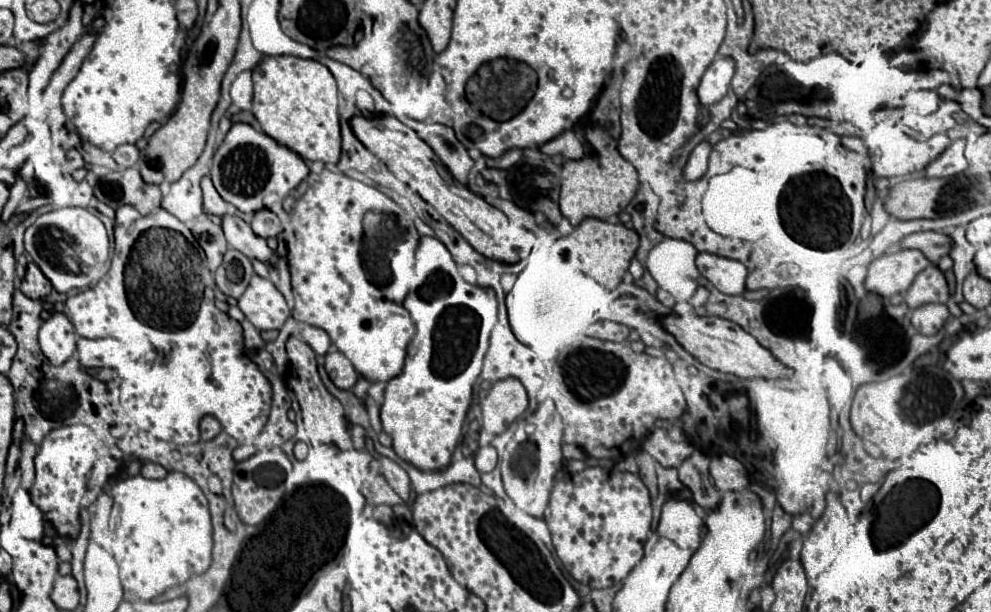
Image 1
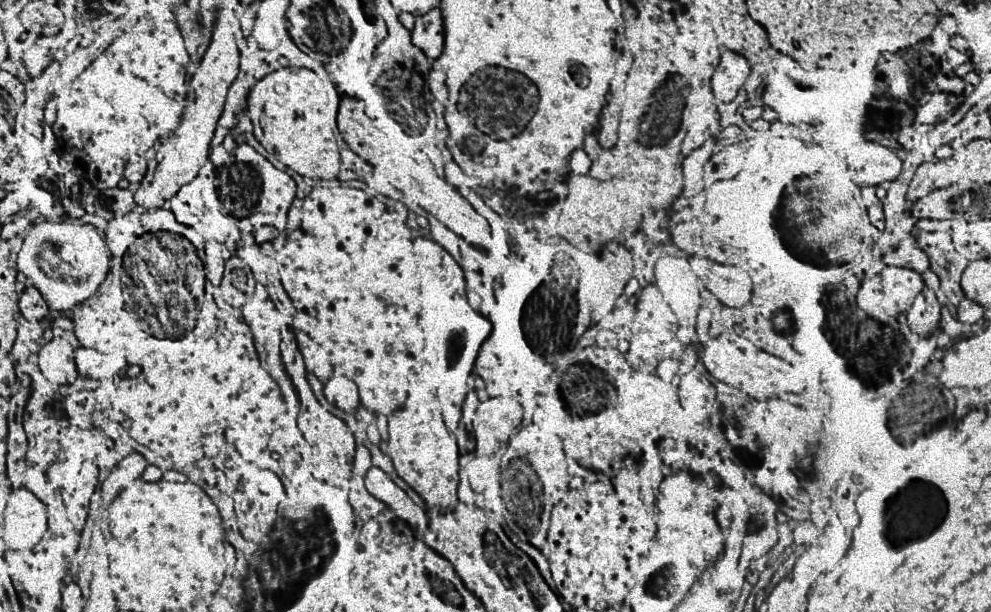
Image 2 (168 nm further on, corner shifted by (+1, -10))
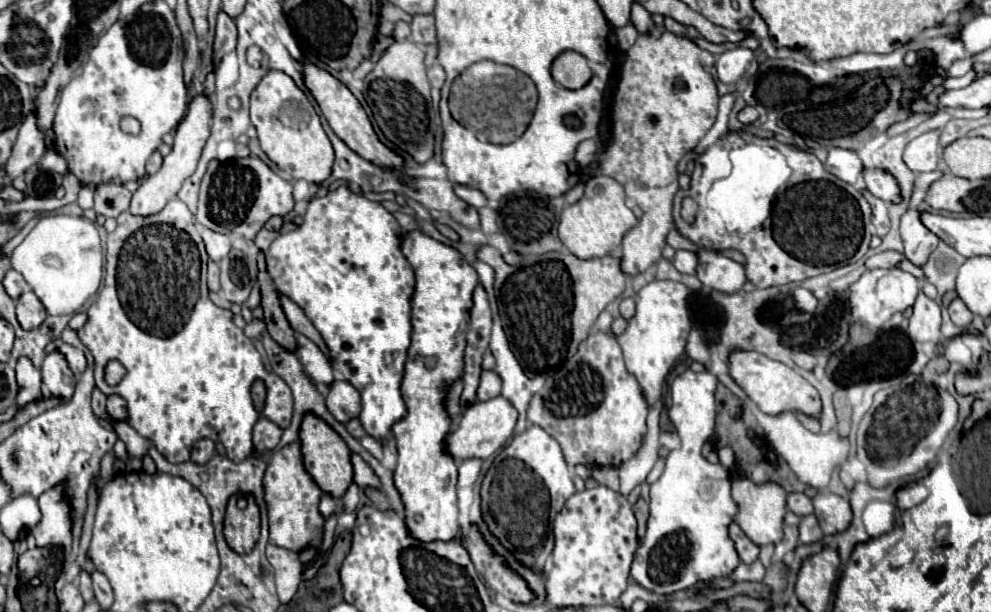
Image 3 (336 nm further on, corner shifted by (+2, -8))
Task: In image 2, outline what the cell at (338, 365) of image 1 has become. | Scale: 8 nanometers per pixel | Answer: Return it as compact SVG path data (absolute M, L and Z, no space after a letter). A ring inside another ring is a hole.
M334 373L328 381L326 381L326 387L324 387L324 393L326 397L336 403L340 409L344 411L356 411L358 407L358 401L360 401L360 395L358 395L358 387L352 379L348 379L348 375L340 375L340 373Z

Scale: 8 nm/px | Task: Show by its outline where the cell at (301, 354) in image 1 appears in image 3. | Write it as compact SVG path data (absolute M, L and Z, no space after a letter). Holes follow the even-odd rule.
M305 413L301 429L299 429L299 443L303 453L303 465L307 473L313 477L313 481L325 491L331 493L335 499L341 499L353 481L353 465L351 465L351 451L345 445L343 437L327 425L323 419L315 417L313 413Z

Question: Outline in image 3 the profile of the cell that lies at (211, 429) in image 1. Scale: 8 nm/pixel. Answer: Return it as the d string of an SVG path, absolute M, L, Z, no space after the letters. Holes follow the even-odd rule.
M201 439L193 445L193 451L191 451L191 461L195 463L207 463L211 459L211 455L215 453L215 443L211 439Z

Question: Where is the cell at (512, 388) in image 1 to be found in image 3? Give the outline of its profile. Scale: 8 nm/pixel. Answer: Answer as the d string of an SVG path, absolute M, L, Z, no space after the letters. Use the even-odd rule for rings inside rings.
M499 395L489 401L477 401L475 405L469 405L465 409L459 429L449 433L449 437L445 441L447 451L455 457L455 461L463 461L463 459L471 459L471 457L487 459L495 451L499 451L505 445L505 441L513 435L515 423L517 423L517 409L511 405L509 399Z

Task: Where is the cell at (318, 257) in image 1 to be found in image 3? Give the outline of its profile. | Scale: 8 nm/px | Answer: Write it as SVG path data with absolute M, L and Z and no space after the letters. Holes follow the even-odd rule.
M347 185L329 191L325 197L315 197L307 205L303 223L279 235L267 257L267 273L275 287L295 301L315 325L329 347L329 361L333 369L343 375L361 393L361 423L375 439L385 439L391 425L405 415L405 401L401 397L403 365L411 345L411 297L415 291L415 271L401 253L401 225L397 219L375 201L353 193Z

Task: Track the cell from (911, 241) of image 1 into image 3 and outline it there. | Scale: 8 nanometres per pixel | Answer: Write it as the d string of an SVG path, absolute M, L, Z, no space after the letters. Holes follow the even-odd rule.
M883 251L865 261L867 269L877 269L877 267L895 267L899 261L903 261L905 255L899 251Z

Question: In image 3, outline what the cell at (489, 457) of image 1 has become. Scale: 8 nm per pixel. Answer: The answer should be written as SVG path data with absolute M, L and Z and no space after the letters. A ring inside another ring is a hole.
M465 459L459 463L459 485L469 487L477 481L481 473L481 459Z

